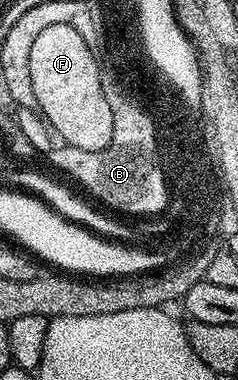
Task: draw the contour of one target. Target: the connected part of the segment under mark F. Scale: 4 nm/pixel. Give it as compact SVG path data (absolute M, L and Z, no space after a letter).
M66 24L43 29L30 48L30 76L38 111L69 148L101 151L114 137L114 113L102 93L99 65L82 35Z

